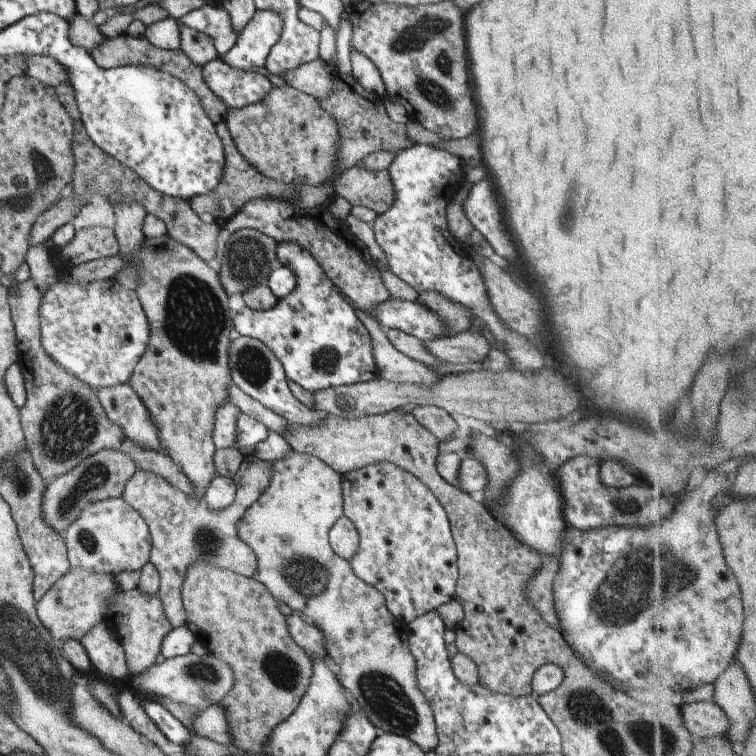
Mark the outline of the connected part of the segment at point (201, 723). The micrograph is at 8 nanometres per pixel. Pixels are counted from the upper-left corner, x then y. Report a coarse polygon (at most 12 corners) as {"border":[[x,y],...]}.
{"border":[[219,704],[200,709],[196,736],[234,745],[233,727]]}

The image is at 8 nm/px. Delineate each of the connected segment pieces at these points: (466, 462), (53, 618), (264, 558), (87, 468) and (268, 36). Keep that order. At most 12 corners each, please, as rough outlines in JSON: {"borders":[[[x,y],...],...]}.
{"borders":[[[465,456],[460,490],[483,502],[491,474],[484,462]],[[71,568],[36,616],[59,641],[104,621],[119,589],[112,574]],[[270,461],[238,536],[357,708],[440,745],[402,622],[329,542],[342,475]],[[104,449],[44,488],[42,520],[63,535],[87,506],[120,497],[134,460]],[[255,10],[222,60],[236,69],[264,66],[284,24]]]}

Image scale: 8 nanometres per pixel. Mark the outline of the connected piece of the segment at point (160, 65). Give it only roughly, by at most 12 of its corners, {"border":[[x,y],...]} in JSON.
{"border":[[144,36],[106,38],[91,55],[104,70],[147,66],[173,74],[198,96],[214,124],[226,106],[182,50]]}

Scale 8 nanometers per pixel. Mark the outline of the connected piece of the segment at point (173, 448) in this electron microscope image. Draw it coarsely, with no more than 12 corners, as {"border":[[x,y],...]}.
{"border":[[167,234],[60,282],[138,270],[129,383],[203,498],[228,402],[229,292]]}

